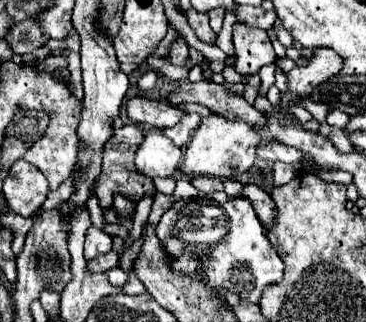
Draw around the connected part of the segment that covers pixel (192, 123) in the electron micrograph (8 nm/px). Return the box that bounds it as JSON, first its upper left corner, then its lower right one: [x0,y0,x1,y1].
[165,113,201,149]

